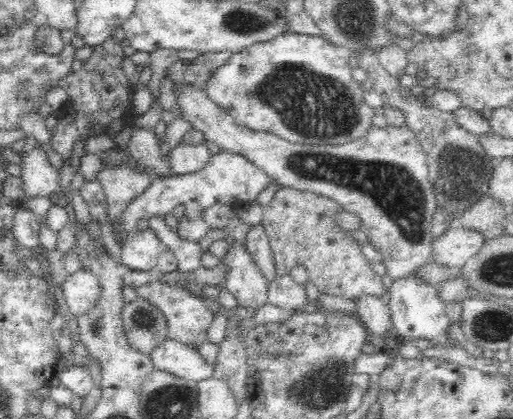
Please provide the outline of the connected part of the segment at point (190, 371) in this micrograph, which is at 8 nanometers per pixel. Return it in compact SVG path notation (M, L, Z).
M167 338L157 344L149 357L155 369L185 380L199 382L214 374L214 365L206 363L196 349L173 339Z

